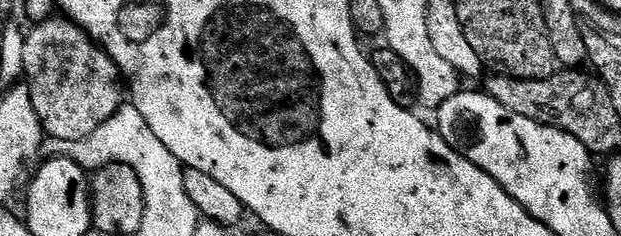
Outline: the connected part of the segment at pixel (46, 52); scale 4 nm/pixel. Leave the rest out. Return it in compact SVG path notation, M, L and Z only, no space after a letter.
M55 16L49 18L46 22L37 23L27 33L26 39L24 40L24 85L30 89L32 108L36 108L36 116L40 120L43 131L56 142L75 142L76 140L84 140L88 136L92 136L92 132L96 132L96 128L100 128L100 124L104 124L104 120L112 120L114 113L124 105L123 71L118 69L118 65L112 60L112 56L108 56L106 50L91 40L90 35L86 31L81 30L80 27L65 16Z

